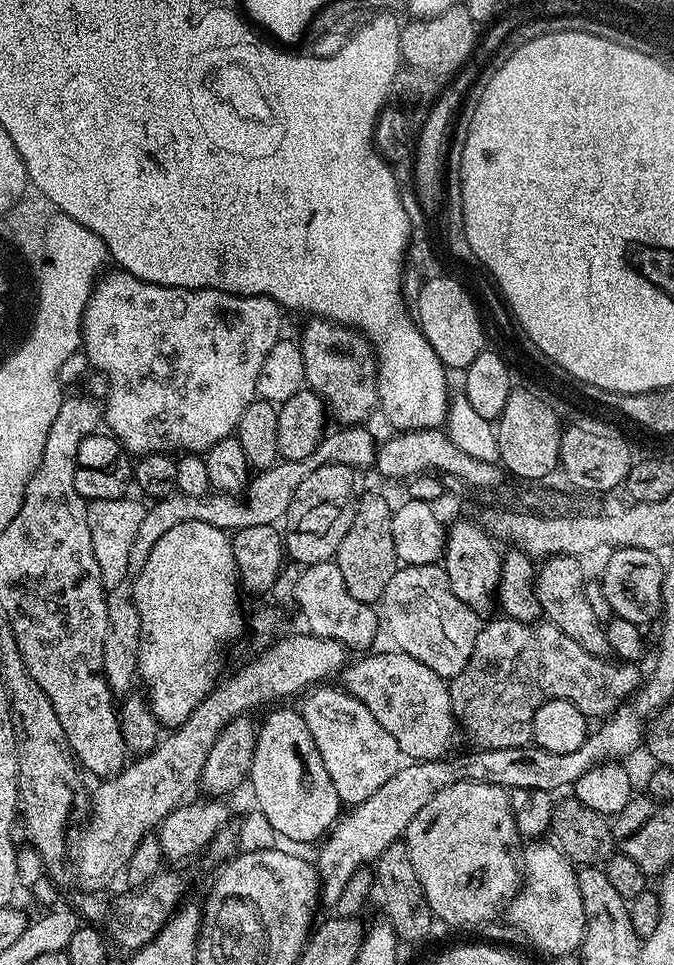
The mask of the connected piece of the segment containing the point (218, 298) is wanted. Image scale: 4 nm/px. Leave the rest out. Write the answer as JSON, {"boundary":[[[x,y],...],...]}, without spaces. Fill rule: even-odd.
{"boundary":[[[123,270],[105,271],[96,281],[88,305],[84,311],[84,327],[82,329],[82,352],[88,355],[93,369],[101,372],[109,379],[108,396],[102,400],[102,420],[107,431],[124,445],[124,451],[137,457],[149,456],[151,452],[167,452],[169,454],[207,453],[222,438],[233,435],[242,418],[242,410],[257,399],[258,374],[262,374],[262,362],[266,362],[266,354],[274,350],[276,343],[282,339],[280,332],[280,315],[282,309],[269,296],[235,296],[232,292],[220,292],[217,288],[167,288],[161,284],[147,284]]]}

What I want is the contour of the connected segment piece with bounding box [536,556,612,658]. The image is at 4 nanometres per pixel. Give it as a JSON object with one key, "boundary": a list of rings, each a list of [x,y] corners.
{"boundary":[[[550,556],[539,565],[536,574],[536,593],[543,619],[553,624],[566,638],[578,642],[582,650],[589,654],[612,656],[612,647],[608,641],[605,625],[600,624],[600,616],[588,597],[588,584],[584,581],[584,568],[579,559],[574,556]]]}

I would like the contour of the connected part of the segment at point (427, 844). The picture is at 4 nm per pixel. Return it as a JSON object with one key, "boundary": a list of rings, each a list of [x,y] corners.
{"boundary":[[[473,780],[454,782],[454,786],[446,786],[446,790],[434,794],[434,798],[430,798],[430,802],[426,802],[426,806],[422,806],[422,810],[418,810],[418,814],[414,814],[414,822],[410,822],[410,826],[404,831],[402,837],[402,843],[410,850],[410,863],[414,865],[414,870],[418,874],[418,882],[422,882],[422,890],[426,894],[426,902],[430,906],[433,917],[439,923],[441,920],[442,923],[453,924],[456,928],[464,928],[467,924],[484,924],[487,920],[494,919],[499,912],[501,915],[507,909],[516,893],[521,891],[522,860],[518,855],[518,848],[516,852],[516,840],[518,841],[518,833],[510,806],[509,789],[501,788],[498,784],[483,784]]]}

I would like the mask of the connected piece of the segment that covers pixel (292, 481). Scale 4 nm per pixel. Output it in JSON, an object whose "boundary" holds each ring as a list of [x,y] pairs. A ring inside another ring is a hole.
{"boundary":[[[342,426],[336,431],[338,432],[329,431],[325,435],[314,450],[314,454],[306,454],[306,458],[301,460],[281,459],[271,468],[257,471],[241,496],[215,490],[204,496],[191,496],[177,490],[173,496],[164,496],[149,503],[144,510],[142,526],[138,526],[138,538],[134,538],[134,546],[130,548],[129,573],[139,572],[146,558],[150,558],[150,550],[154,550],[158,538],[162,538],[166,530],[182,526],[182,522],[210,522],[210,526],[218,526],[229,534],[246,526],[279,525],[290,510],[294,494],[298,494],[298,486],[302,486],[302,482],[309,474],[314,474],[314,470],[327,464],[341,464],[353,470],[371,469],[375,465],[378,440],[372,437],[368,426]]]}

